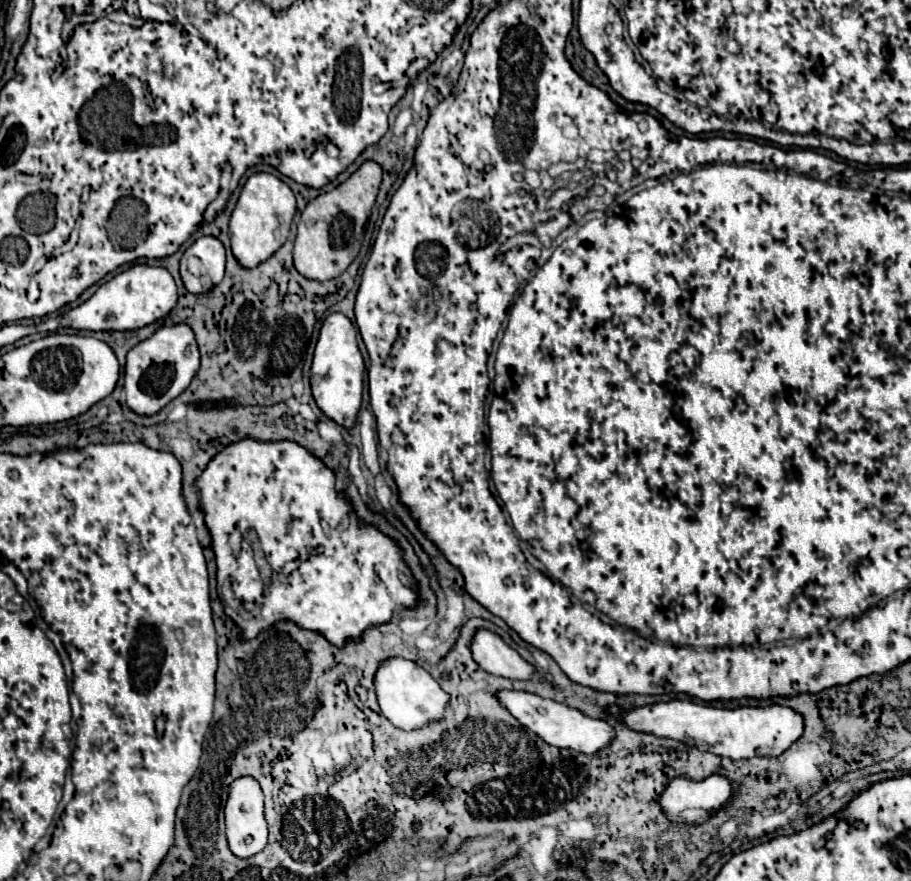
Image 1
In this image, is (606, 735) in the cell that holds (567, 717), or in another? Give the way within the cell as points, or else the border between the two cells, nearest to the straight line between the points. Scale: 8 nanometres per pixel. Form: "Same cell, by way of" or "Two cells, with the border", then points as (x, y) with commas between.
Same cell, by way of (584, 730)

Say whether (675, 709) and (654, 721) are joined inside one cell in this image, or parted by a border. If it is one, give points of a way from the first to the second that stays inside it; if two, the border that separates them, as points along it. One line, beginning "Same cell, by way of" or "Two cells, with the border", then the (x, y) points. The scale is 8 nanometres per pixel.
Same cell, by way of (665, 720)

